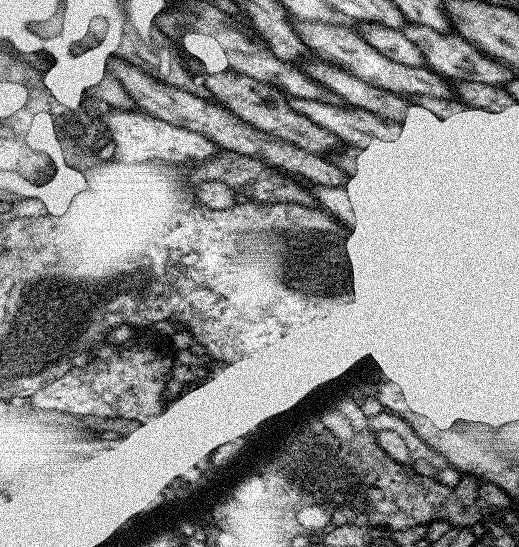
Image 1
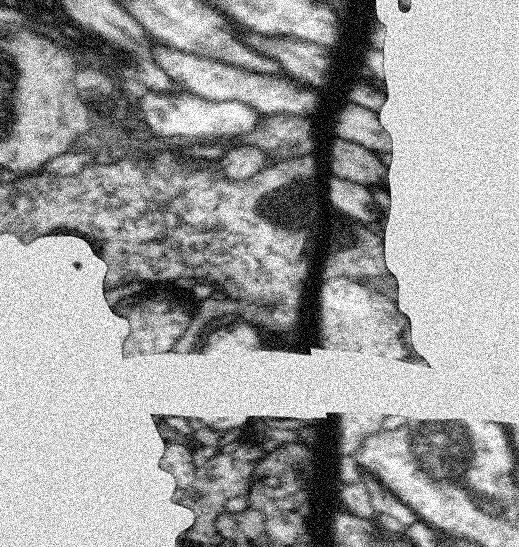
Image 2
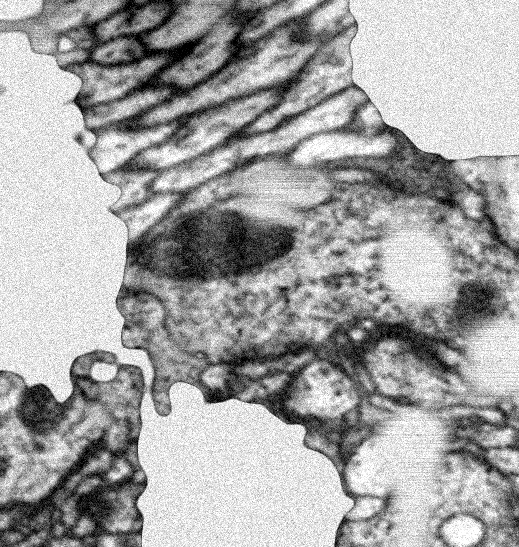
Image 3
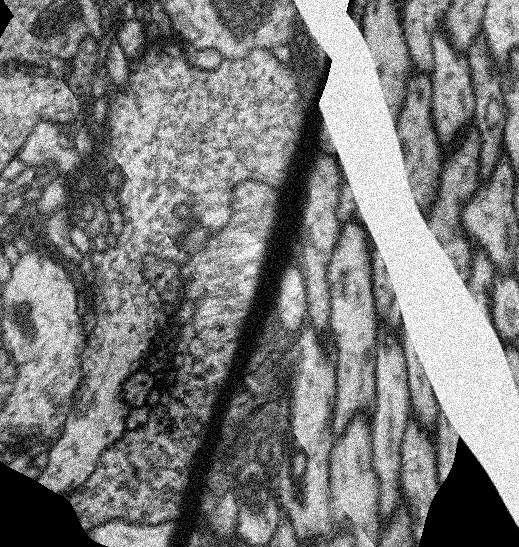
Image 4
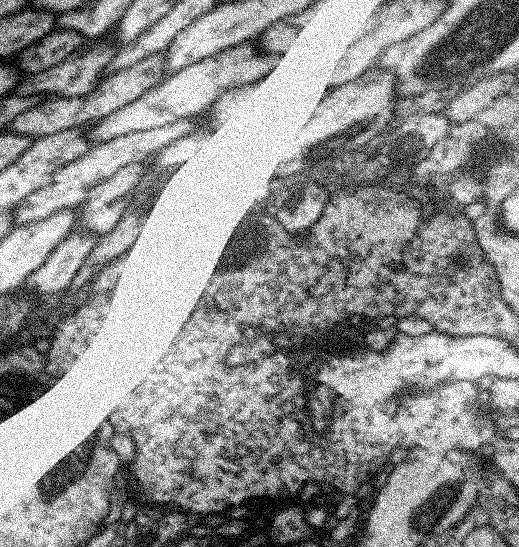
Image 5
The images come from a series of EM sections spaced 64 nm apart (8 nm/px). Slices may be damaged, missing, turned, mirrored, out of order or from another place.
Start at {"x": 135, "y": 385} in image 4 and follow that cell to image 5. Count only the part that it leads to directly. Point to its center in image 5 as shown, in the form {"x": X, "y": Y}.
{"x": 379, "y": 339}

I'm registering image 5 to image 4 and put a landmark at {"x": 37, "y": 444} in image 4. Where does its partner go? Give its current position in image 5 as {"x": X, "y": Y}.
{"x": 476, "y": 397}

